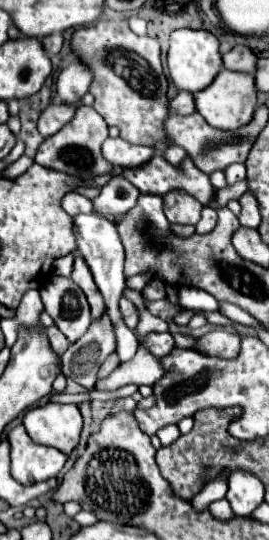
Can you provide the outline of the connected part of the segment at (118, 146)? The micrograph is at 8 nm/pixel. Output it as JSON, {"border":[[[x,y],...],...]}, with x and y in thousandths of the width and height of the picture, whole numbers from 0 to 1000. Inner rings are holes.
{"border":[[[398,256],[383,263],[383,293],[413,304],[450,300],[450,307],[502,307],[509,300],[539,300],[539,293],[561,293],[576,285],[554,270],[502,270],[465,263],[457,256]]]}

